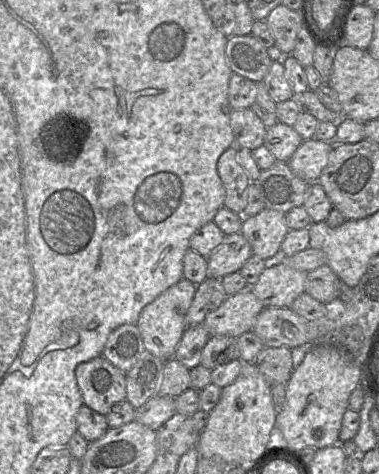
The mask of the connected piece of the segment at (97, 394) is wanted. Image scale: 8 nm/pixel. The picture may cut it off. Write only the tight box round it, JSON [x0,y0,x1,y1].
[75,355,126,416]

